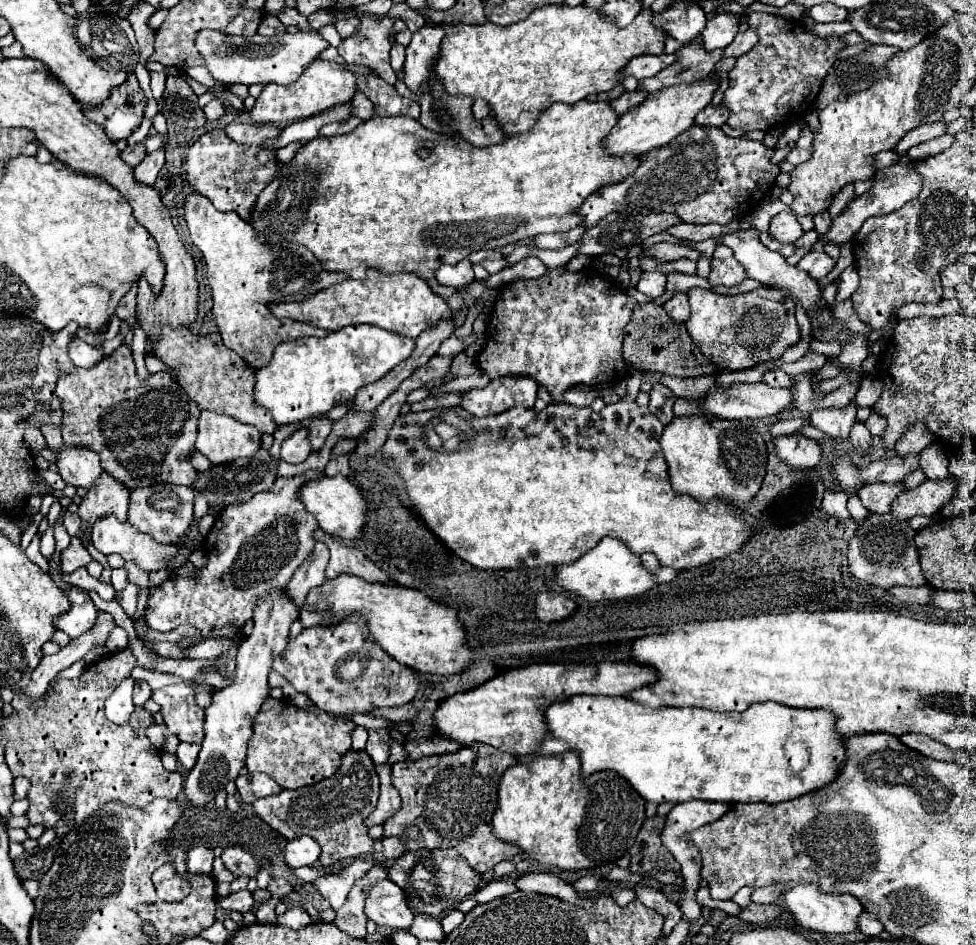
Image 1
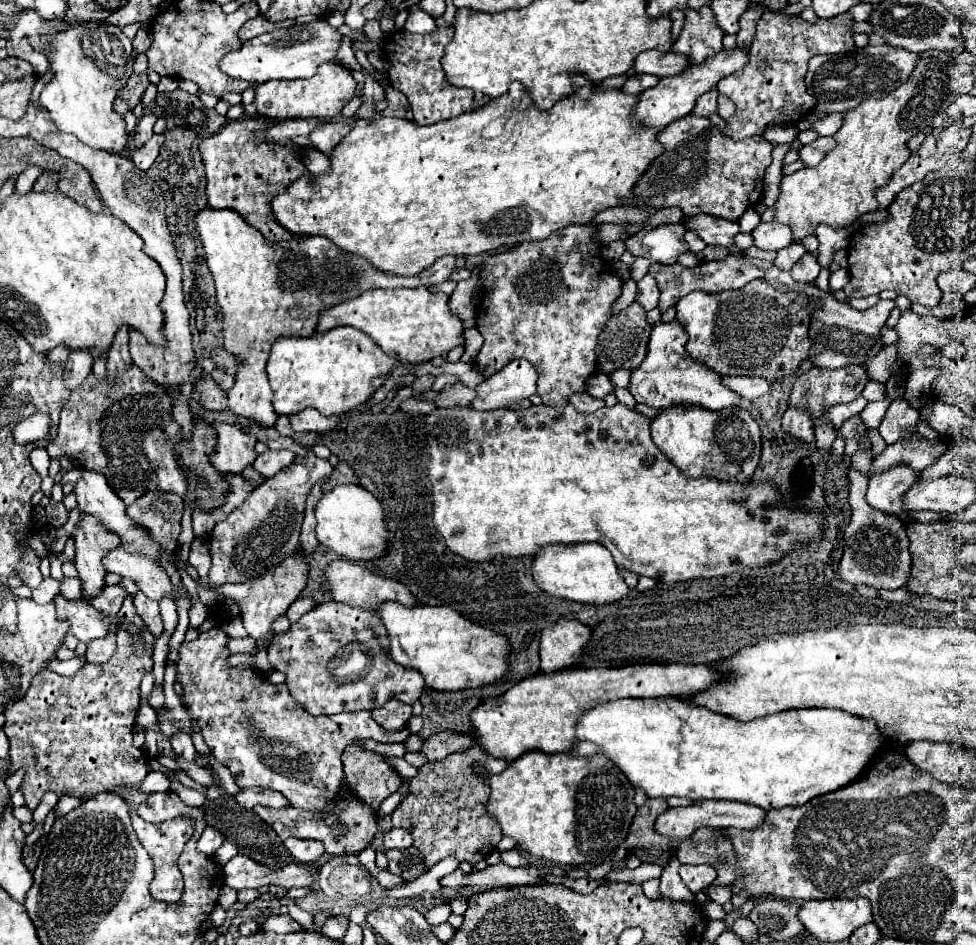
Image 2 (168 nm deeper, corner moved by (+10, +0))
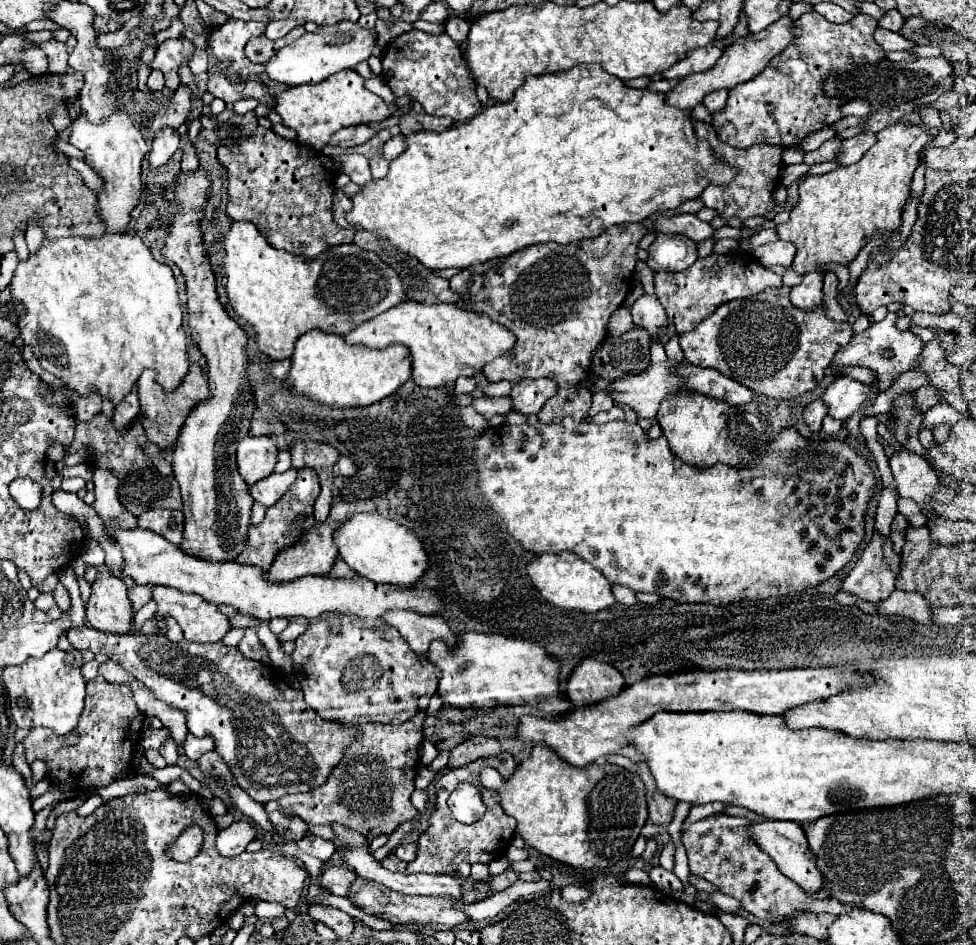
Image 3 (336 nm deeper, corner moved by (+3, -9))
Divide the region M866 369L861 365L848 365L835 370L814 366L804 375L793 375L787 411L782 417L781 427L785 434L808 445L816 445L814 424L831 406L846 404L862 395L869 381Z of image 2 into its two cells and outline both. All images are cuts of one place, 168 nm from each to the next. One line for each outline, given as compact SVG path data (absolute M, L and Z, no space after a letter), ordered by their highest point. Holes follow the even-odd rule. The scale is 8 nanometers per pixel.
M861 365L842 366L835 370L814 366L804 375L793 375L788 405L811 414L816 422L818 418L822 418L823 412L829 407L849 403L862 395L869 380L866 369Z
M788 407L782 417L781 427L785 434L808 445L816 445L815 420L811 414L798 407Z

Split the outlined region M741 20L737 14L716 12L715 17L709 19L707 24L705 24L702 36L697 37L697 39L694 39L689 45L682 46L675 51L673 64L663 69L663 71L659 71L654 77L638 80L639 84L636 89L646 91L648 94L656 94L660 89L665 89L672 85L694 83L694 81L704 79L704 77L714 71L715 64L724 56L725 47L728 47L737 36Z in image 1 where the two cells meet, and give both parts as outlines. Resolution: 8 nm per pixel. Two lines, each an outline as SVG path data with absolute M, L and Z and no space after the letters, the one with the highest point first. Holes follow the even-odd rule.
M716 12L715 17L709 19L702 33L705 50L713 51L728 47L739 32L741 18L730 12Z
M699 36L689 45L677 49L674 56L675 60L669 67L659 71L654 77L638 80L636 89L656 94L660 89L672 85L704 79L714 71L715 64L724 56L724 49L705 50L702 36Z

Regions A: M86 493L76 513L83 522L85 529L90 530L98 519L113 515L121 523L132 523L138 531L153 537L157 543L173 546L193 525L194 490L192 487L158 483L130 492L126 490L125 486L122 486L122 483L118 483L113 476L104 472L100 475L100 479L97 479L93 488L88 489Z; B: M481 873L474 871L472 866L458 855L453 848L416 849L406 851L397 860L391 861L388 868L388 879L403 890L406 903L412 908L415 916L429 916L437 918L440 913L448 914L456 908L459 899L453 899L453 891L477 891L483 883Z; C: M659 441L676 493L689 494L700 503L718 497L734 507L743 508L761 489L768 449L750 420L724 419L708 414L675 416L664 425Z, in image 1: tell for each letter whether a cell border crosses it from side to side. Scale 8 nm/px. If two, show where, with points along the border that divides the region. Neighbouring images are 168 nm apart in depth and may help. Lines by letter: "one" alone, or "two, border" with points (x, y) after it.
A: two, border (130, 492), (128, 494), (127, 506), (128, 521)
B: one
C: one

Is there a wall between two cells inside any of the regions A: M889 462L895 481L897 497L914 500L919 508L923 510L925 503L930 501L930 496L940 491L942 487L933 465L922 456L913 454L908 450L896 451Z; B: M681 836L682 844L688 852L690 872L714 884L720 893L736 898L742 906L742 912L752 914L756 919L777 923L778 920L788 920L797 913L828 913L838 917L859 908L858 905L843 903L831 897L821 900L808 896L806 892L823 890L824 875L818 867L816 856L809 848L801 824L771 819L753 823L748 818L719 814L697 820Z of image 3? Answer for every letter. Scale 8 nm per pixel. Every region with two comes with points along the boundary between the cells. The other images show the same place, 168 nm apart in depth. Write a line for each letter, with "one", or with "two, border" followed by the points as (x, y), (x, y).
A: one
B: two, border (752, 822), (748, 828), (748, 833), (753, 841), (785, 875), (805, 892)

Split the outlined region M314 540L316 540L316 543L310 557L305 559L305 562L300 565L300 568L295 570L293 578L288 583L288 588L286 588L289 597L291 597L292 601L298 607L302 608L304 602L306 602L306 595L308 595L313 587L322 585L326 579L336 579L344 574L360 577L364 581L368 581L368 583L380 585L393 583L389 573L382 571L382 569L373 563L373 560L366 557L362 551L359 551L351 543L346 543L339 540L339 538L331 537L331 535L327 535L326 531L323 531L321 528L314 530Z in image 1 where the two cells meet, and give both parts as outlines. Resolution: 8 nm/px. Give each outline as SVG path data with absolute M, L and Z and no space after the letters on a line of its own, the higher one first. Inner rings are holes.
M321 528L314 530L314 540L327 544L330 551L330 558L325 571L326 579L336 579L347 574L360 577L368 583L380 585L393 583L389 573L382 571L373 563L373 560L366 557L351 543L331 537Z
M316 541L310 557L295 570L286 591L298 607L302 608L306 602L306 595L313 587L325 583L325 571L329 558L330 551L327 544Z

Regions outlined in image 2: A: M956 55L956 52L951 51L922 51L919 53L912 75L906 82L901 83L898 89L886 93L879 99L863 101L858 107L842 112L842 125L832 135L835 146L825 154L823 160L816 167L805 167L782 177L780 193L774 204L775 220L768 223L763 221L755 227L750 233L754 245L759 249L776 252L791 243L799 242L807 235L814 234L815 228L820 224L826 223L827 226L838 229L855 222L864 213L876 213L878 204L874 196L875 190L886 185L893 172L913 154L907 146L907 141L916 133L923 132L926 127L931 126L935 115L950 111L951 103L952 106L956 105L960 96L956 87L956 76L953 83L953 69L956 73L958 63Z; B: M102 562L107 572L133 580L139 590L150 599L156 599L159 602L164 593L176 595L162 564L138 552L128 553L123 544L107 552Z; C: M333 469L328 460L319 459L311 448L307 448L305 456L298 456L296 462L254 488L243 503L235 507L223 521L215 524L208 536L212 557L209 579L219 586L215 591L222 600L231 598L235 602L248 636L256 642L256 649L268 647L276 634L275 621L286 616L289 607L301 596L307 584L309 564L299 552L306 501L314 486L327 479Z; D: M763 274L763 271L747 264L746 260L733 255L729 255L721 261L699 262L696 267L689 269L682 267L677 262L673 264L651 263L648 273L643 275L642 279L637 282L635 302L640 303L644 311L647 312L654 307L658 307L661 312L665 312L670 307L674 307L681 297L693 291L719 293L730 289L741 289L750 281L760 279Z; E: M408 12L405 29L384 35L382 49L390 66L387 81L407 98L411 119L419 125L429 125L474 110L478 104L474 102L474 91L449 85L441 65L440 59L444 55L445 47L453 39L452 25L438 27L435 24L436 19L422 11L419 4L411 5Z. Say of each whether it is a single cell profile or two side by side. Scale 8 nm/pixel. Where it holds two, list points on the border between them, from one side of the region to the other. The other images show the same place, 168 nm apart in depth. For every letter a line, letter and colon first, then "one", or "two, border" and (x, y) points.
A: two, border (775, 220), (783, 222), (790, 229), (794, 241)
B: one
C: two, border (298, 551), (290, 554), (258, 577), (242, 583), (222, 583), (219, 586)
D: two, border (648, 273), (656, 282), (659, 291), (658, 306)
E: two, border (437, 26), (430, 33), (426, 34), (411, 33), (406, 29), (404, 30)

